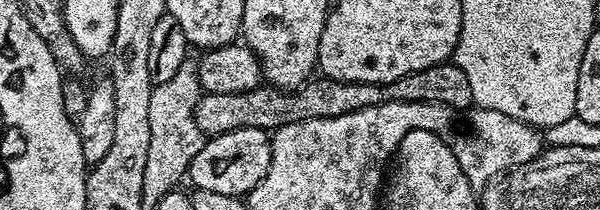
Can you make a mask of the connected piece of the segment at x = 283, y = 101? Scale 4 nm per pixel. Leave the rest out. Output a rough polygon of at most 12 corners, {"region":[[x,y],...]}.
{"region":[[452,62],[387,84],[311,78],[198,99],[209,138],[273,130],[388,102],[466,110],[472,85]]}

